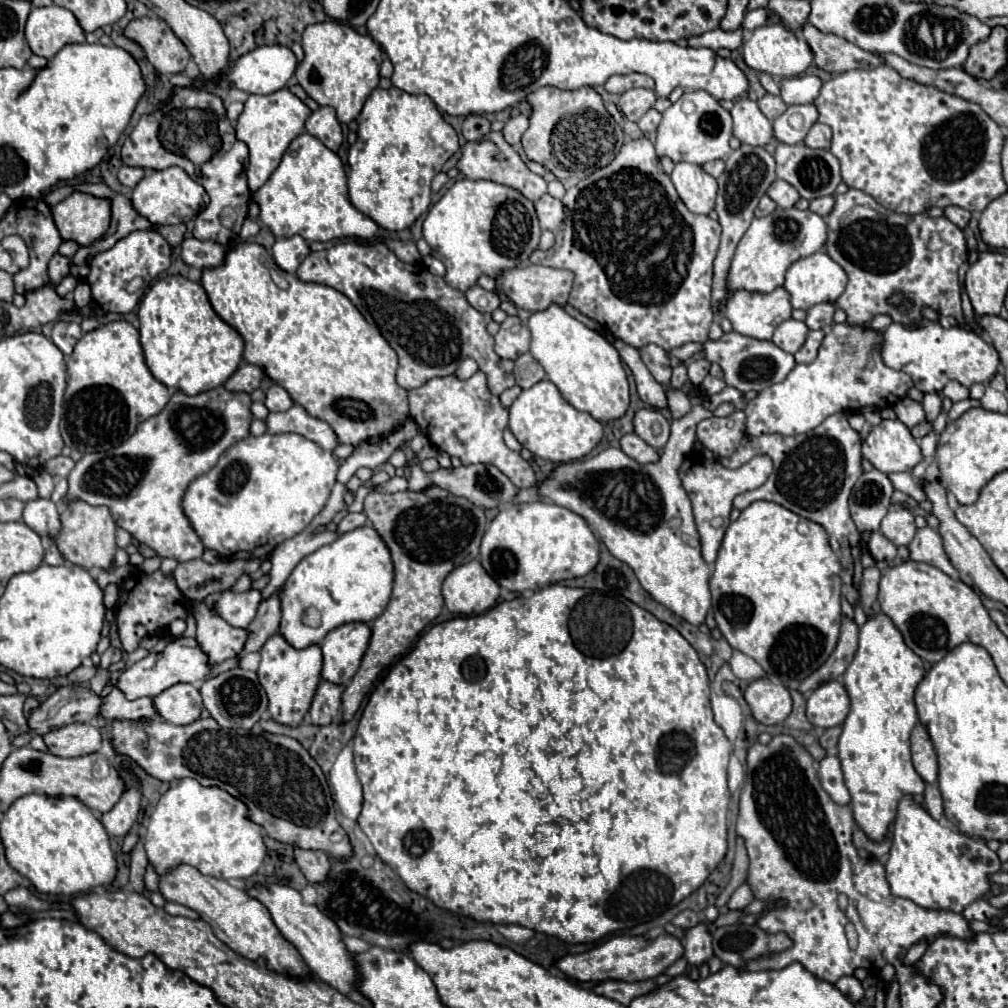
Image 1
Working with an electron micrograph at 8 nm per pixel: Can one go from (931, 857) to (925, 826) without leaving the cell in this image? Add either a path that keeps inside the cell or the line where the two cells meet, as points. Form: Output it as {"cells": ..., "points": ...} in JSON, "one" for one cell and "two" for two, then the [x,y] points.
{"cells":"one","points":[[923,849],[933,841]]}

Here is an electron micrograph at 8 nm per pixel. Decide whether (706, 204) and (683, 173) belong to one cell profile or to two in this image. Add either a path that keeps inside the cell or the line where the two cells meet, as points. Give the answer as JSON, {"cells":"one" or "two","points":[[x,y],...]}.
{"cells":"one","points":[[688,194]]}

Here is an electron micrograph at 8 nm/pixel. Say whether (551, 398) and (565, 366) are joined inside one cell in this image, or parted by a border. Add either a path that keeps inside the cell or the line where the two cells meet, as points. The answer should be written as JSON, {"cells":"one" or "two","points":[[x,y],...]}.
{"cells":"two","points":[[547,379],[556,385],[560,394],[576,410],[588,412],[588,414],[591,414],[598,422],[605,426]]}

